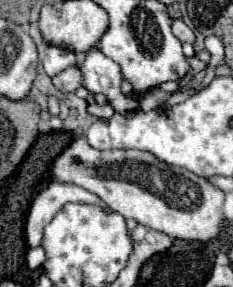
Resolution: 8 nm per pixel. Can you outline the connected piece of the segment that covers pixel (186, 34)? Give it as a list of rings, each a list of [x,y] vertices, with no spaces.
[[[175,19],[175,21],[173,21],[173,33],[175,33],[175,37],[177,37],[181,43],[195,43],[193,31],[191,31],[181,19]]]

